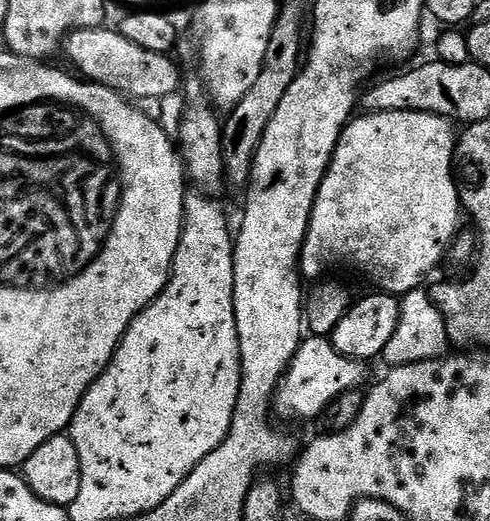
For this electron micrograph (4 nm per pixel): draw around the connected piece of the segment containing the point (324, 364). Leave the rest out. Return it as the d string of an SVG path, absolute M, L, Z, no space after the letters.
M307 336L299 345L292 363L286 368L286 374L282 376L282 382L274 392L272 409L284 420L290 421L294 416L303 417L304 420L313 422L336 399L336 395L344 395L344 391L362 389L362 380L366 377L367 366L363 362L340 355L336 351L333 340Z

